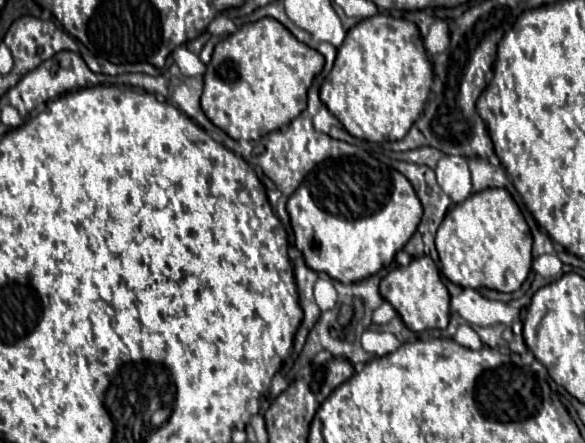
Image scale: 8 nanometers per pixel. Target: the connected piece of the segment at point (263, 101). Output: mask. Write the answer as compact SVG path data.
M262 18L254 24L244 24L236 34L224 38L216 44L210 64L204 74L204 94L202 94L202 110L208 120L224 130L234 140L258 140L284 124L290 124L304 108L306 94L316 74L320 74L324 66L324 56L310 46L298 42L280 22L274 18Z

